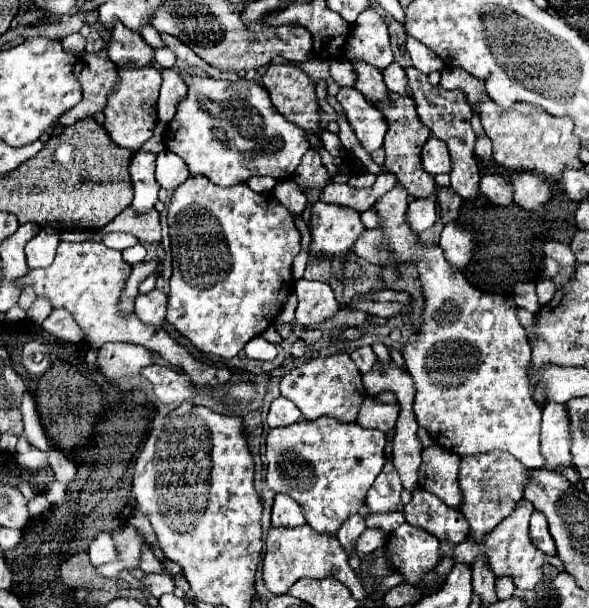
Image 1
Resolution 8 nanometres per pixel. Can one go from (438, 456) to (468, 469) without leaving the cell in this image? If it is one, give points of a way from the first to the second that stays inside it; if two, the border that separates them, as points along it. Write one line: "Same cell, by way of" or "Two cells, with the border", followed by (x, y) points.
Two cells, with the border (458, 508), (462, 500), (461, 488), (459, 488), (458, 481), (460, 457)

